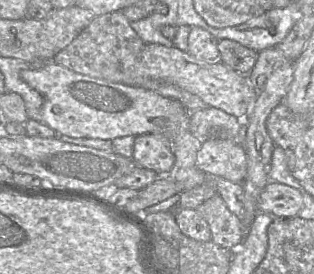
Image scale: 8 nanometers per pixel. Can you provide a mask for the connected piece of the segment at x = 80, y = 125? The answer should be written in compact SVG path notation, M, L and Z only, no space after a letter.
M52 61L43 62L38 66L32 66L27 69L20 71L21 79L27 83L30 87L38 91L44 98L44 102L41 108L41 122L53 129L56 134L63 134L73 138L92 138L92 139L103 139L103 140L113 140L118 137L123 136L138 136L142 134L161 134L164 135L172 143L172 152L175 157L175 163L172 169L169 171L168 175L158 175L158 176L168 176L175 183L179 183L181 186L181 191L187 191L193 189L197 186L200 186L210 180L210 177L200 170L196 164L197 153L200 150L203 142L197 139L190 131L190 115L191 112L183 106L179 101L164 97L154 91L139 87L139 86L127 86L123 83L114 83L104 79L97 79L90 77L88 75L80 74L75 71L72 71L62 65L54 63Z

